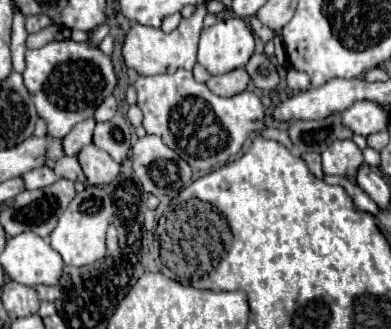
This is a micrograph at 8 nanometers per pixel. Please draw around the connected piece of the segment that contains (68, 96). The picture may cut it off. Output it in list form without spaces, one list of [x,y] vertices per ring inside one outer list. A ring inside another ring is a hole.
[[[66,39],[52,41],[40,49],[28,49],[26,69],[22,75],[36,111],[42,119],[46,119],[48,135],[52,137],[66,137],[76,123],[92,117],[96,107],[108,95],[112,95],[116,87],[116,75],[110,57],[98,47],[92,47],[90,41],[76,43]]]

